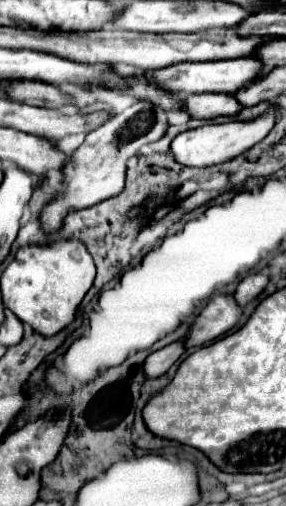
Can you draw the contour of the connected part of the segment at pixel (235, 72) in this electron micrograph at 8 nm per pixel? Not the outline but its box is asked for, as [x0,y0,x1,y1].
[147,56,265,94]

